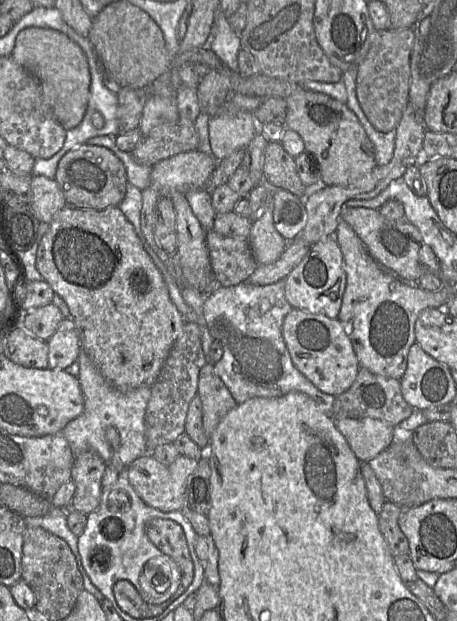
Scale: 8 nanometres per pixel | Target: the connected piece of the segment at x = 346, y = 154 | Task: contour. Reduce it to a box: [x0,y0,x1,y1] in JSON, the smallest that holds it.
[285,89,377,187]

